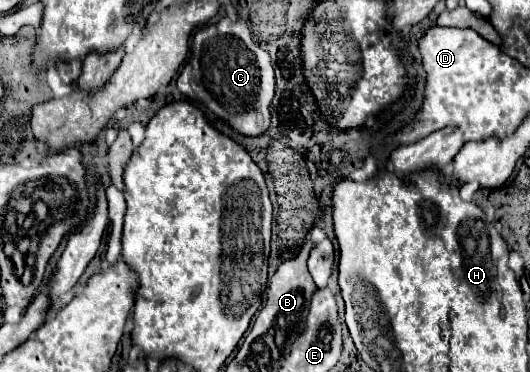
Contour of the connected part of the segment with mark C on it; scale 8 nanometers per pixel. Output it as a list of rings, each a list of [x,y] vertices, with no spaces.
[[[224,16],[220,22],[208,24],[208,26],[204,26],[204,30],[196,32],[196,36],[192,40],[190,58],[184,64],[184,68],[180,70],[176,86],[188,98],[192,98],[196,102],[204,102],[206,108],[210,108],[216,116],[228,120],[228,124],[240,134],[260,136],[270,126],[270,106],[272,106],[274,86],[276,86],[274,70],[270,66],[268,52],[264,52],[260,48],[260,44],[254,40],[254,34],[250,32],[250,26],[242,18],[238,18],[238,22],[230,22],[230,18]]]

